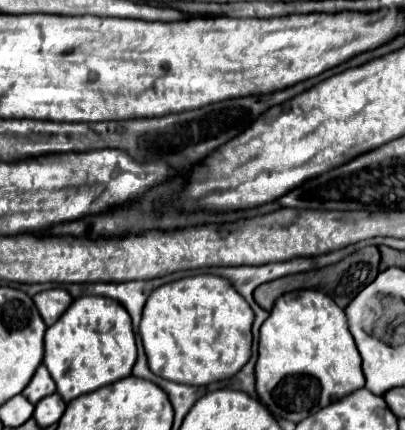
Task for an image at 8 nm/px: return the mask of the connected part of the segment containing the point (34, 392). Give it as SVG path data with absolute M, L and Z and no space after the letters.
M44 364L38 366L38 370L36 370L36 374L32 376L30 384L22 390L22 394L24 394L32 404L40 402L44 396L50 396L50 394L54 394L54 392L56 392L56 384L54 384L54 380L52 380L52 376L48 374L48 370L46 370Z

